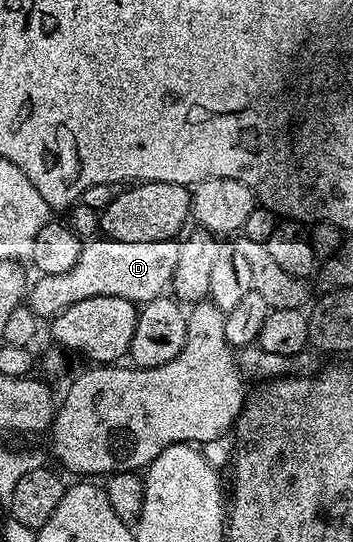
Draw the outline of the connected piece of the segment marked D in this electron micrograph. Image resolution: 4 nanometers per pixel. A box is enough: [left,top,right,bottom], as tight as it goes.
[26,237,178,321]

